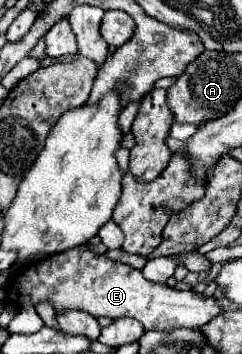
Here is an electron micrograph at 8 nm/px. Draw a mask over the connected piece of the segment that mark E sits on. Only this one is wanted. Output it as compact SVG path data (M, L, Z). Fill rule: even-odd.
M86 245L56 253L40 263L32 263L16 273L16 287L24 299L28 295L34 305L50 299L56 313L66 309L80 309L94 317L134 317L142 321L144 329L156 329L162 333L172 333L176 329L200 329L212 317L224 313L222 305L214 297L204 297L194 291L178 291L168 285L148 281L142 271L112 261L106 255L98 255Z

